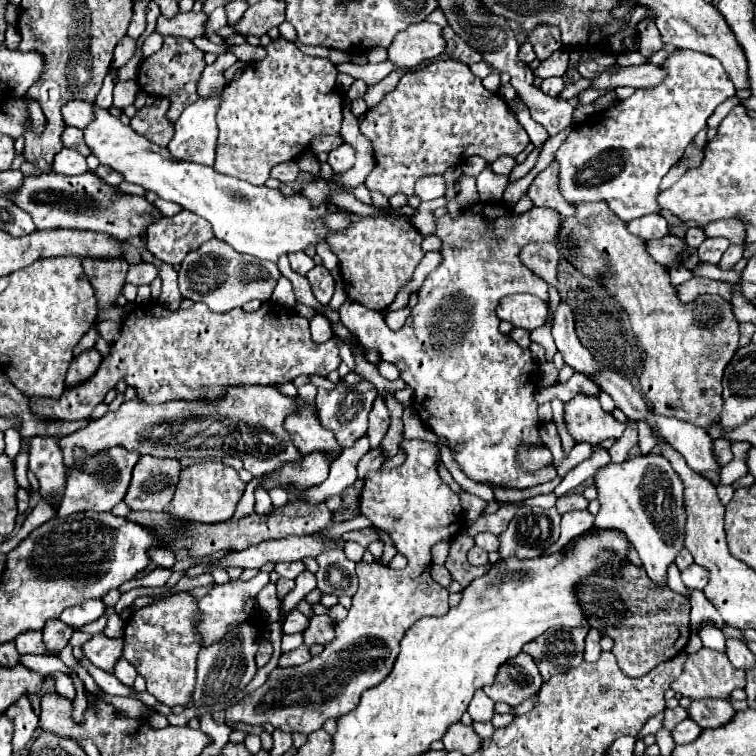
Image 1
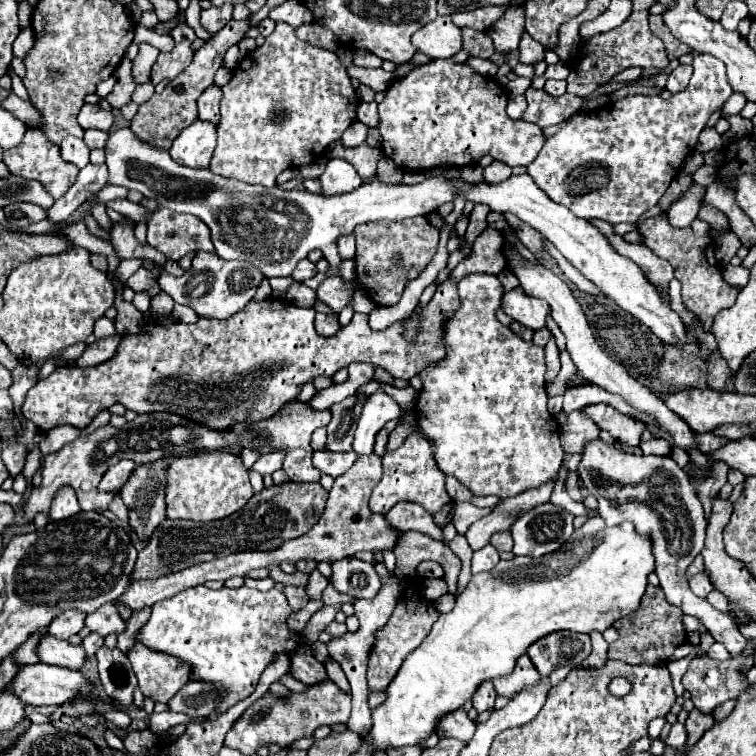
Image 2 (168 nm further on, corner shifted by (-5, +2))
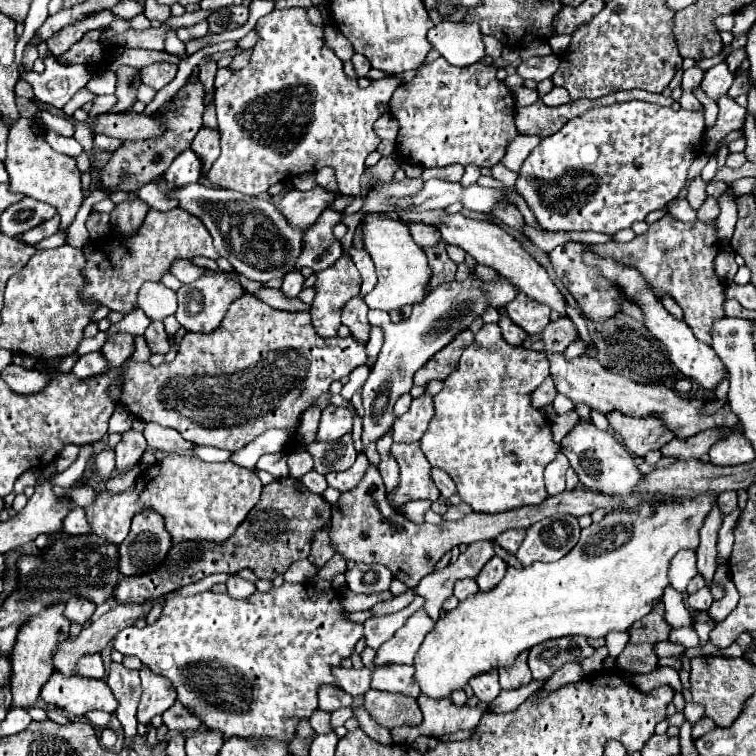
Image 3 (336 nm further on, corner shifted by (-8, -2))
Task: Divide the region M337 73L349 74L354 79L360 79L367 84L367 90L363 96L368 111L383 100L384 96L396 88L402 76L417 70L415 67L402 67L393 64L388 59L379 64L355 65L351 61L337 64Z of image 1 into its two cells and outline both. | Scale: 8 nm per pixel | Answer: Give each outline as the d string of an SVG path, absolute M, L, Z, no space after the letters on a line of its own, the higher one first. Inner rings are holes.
M388 59L386 62L381 62L379 64L369 64L355 65L351 61L343 62L342 64L337 64L337 73L349 74L354 79L360 79L367 85L377 84L379 81L383 80L386 76L389 76L391 72L396 70L417 70L415 67L402 67L393 64Z
M396 70L391 72L389 76L386 76L383 80L379 81L377 84L368 85L367 90L363 96L363 100L365 100L365 104L367 104L368 111L371 108L375 108L375 106L383 100L384 96L388 94L390 91L396 88L399 80L401 80L402 76L410 73L408 70Z

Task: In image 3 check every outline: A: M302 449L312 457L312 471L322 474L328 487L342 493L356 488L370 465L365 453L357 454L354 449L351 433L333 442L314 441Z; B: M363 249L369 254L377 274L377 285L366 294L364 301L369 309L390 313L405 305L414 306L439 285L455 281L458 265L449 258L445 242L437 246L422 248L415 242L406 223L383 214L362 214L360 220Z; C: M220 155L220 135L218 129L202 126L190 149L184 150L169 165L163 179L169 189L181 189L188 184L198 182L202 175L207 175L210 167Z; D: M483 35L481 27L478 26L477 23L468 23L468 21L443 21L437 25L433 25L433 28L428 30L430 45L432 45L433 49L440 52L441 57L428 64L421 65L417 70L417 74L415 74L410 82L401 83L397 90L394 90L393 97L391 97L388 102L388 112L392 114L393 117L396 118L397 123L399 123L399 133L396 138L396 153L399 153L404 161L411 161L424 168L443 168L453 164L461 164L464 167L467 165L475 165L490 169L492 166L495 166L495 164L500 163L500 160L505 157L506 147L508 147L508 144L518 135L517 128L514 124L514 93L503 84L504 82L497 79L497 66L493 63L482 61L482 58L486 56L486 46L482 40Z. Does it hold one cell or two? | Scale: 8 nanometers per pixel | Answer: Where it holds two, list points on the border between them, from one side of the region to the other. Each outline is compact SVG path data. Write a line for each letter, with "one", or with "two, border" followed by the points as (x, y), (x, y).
A: two, border (358, 454), (350, 467), (343, 471), (332, 471), (324, 477)
B: two, border (423, 248), (432, 272), (429, 279), (429, 285), (432, 288)
C: two, border (189, 149), (200, 160), (203, 174)
D: two, border (441, 57), (451, 64), (459, 66), (481, 61)

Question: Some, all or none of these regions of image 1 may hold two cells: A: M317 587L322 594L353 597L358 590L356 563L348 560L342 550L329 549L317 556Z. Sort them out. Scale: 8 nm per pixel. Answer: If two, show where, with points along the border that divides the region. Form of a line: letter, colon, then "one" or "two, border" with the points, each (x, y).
A: one

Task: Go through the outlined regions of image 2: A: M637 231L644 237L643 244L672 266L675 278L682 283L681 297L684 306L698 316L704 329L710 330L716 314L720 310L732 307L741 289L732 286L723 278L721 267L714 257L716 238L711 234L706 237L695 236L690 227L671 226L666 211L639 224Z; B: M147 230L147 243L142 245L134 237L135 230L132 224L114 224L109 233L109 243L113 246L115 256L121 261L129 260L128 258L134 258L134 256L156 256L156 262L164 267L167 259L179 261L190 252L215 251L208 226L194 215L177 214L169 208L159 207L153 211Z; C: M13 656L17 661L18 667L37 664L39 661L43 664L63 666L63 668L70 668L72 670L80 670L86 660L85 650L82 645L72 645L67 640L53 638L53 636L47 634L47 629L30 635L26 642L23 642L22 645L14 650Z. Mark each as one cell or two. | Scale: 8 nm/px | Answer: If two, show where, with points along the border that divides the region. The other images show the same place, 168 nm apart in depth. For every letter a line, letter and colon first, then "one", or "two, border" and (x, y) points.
A: one
B: two, border (147, 244), (151, 244), (167, 258)
C: two, border (46, 634), (39, 639), (34, 648), (34, 652), (39, 660)

